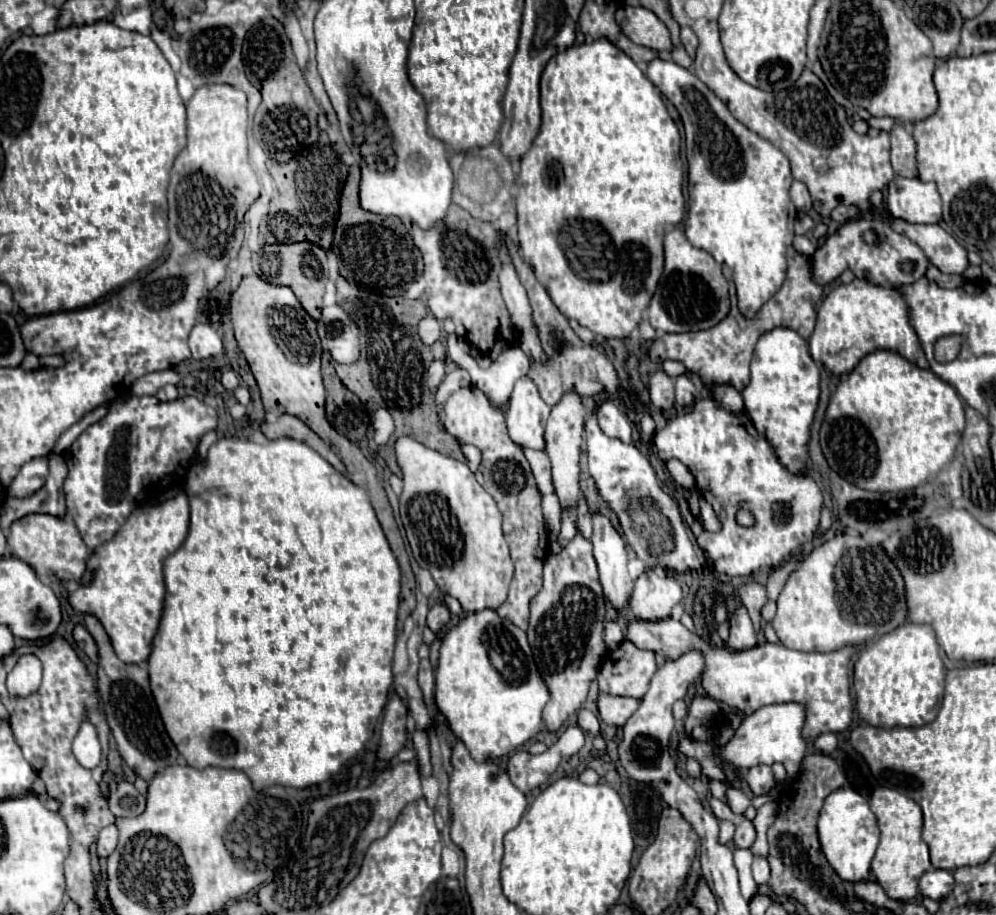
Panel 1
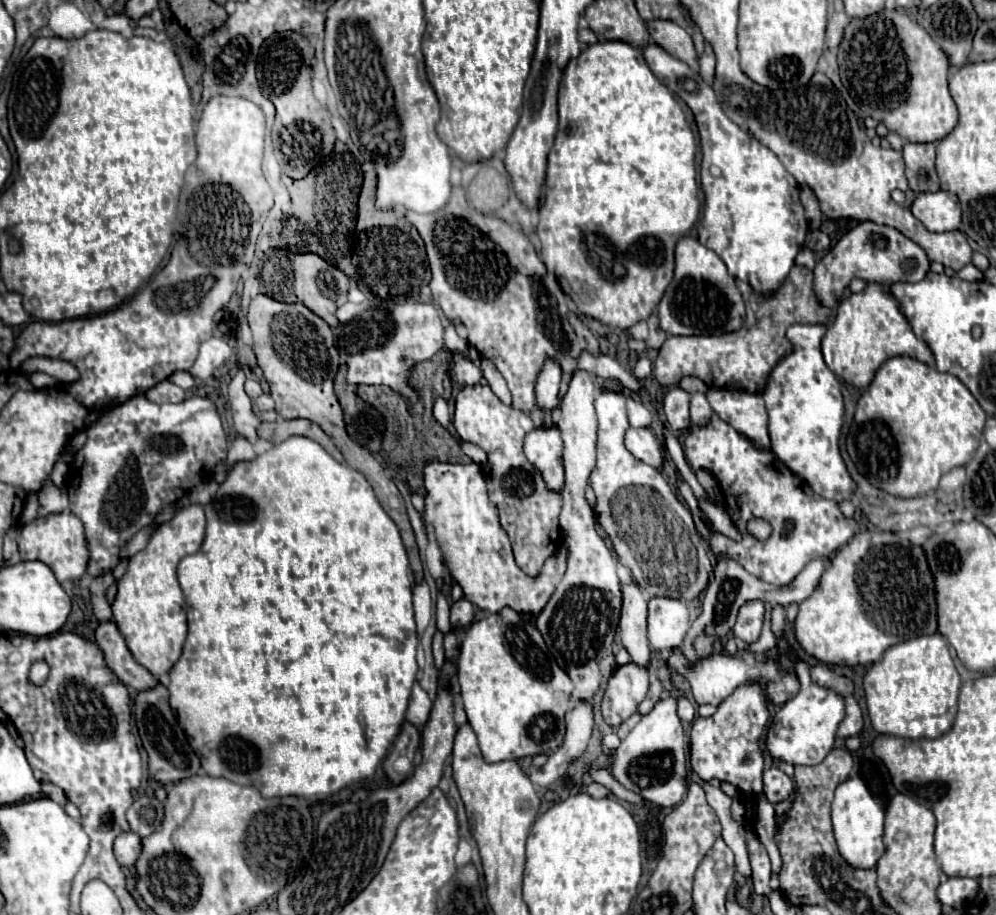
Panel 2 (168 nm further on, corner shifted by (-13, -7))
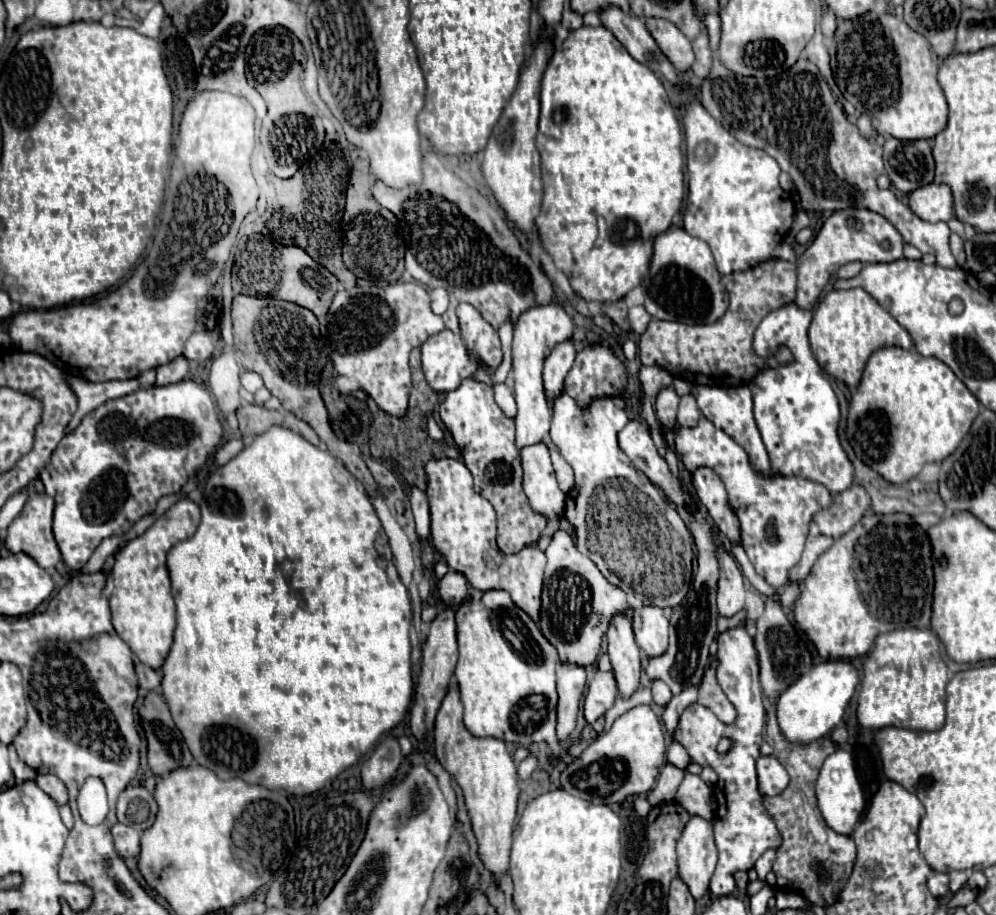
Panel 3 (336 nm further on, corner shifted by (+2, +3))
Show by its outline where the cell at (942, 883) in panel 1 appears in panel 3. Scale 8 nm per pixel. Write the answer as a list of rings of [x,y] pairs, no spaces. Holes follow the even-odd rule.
[[[934,873],[930,879],[928,879],[928,889],[930,889],[930,893],[934,895],[934,897],[946,897],[948,893],[950,893],[950,889],[948,889],[948,875],[946,873]]]

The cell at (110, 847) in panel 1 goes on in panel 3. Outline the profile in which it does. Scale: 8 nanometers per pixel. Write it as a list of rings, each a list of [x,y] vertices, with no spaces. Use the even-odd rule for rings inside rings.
[[[116,823],[112,827],[112,835],[114,835],[116,851],[120,857],[124,857],[124,859],[138,857],[138,853],[140,853],[140,831],[136,831],[134,827]]]

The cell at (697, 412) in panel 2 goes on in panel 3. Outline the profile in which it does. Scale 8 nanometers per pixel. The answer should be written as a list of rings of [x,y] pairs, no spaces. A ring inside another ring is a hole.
[[[692,395],[680,397],[680,407],[678,407],[678,425],[682,427],[694,427],[700,419],[700,409],[696,405],[696,399]]]

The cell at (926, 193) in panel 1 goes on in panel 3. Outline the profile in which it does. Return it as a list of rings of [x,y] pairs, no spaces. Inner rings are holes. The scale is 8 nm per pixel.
[[[930,183],[910,193],[910,209],[924,221],[950,221],[954,217],[954,199],[948,185]]]

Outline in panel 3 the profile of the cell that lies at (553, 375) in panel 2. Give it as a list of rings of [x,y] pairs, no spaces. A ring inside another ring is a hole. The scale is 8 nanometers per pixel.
[[[558,303],[548,305],[534,305],[528,307],[514,325],[514,341],[512,341],[512,379],[514,379],[514,395],[518,405],[516,415],[516,447],[524,449],[528,445],[544,443],[549,449],[555,445],[549,435],[551,413],[548,411],[546,399],[544,399],[544,385],[542,385],[542,365],[544,355],[552,351],[556,343],[562,343],[564,339],[572,337],[574,323]]]

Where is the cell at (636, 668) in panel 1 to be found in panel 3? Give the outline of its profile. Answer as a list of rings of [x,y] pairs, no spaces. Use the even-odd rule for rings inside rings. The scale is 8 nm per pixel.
[[[596,671],[586,693],[584,717],[588,723],[594,723],[604,711],[608,711],[616,701],[616,681],[612,673]]]

